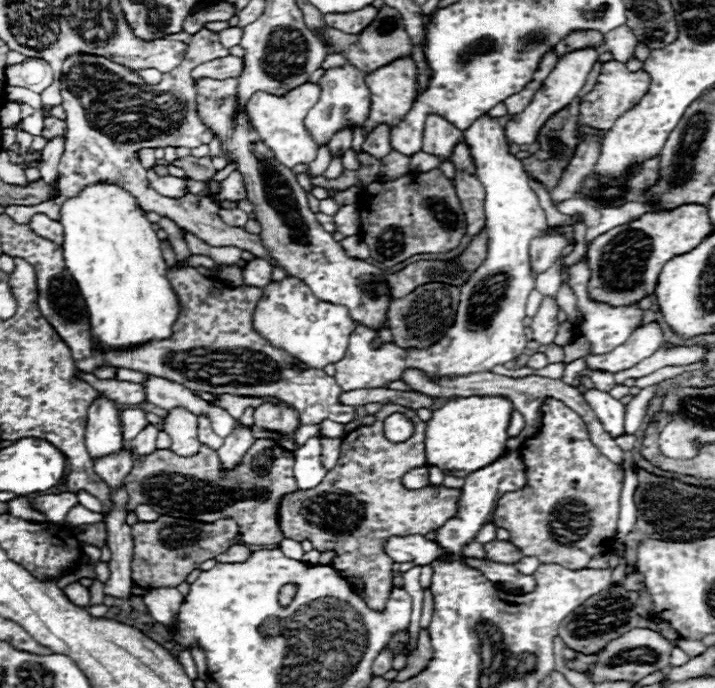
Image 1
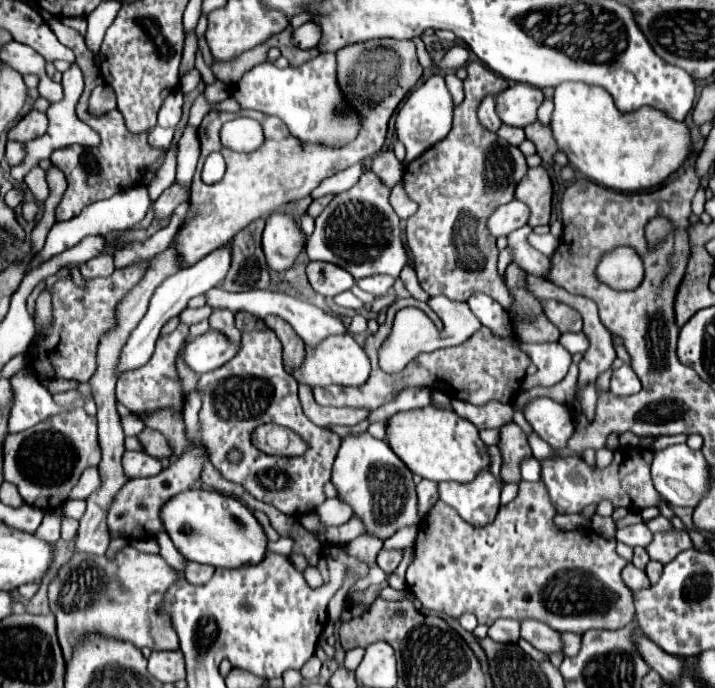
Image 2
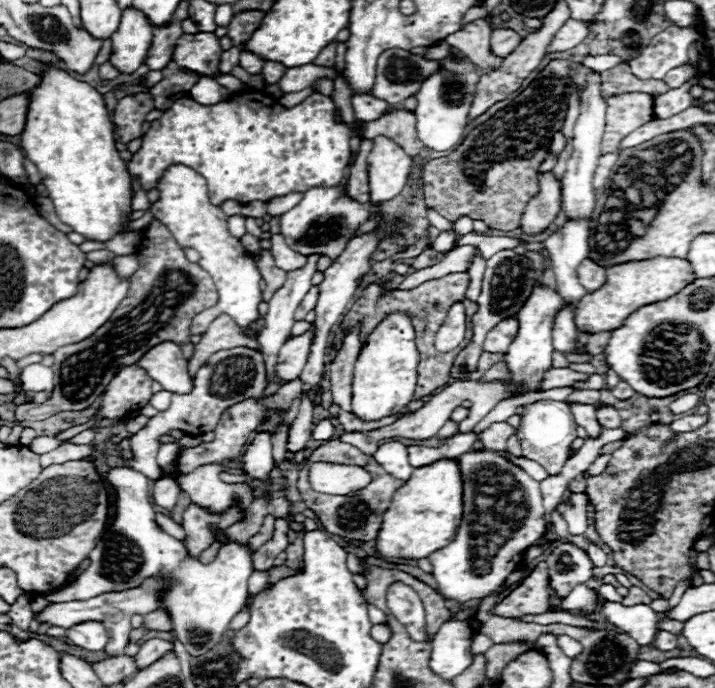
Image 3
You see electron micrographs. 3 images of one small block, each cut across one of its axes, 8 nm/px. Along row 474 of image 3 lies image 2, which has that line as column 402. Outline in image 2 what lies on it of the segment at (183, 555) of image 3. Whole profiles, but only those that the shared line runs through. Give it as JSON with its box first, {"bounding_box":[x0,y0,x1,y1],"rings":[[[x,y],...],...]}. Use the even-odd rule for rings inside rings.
{"bounding_box":[396,74,454,164],"rings":[[[434,74],[422,86],[410,92],[410,96],[406,98],[404,106],[396,116],[396,136],[406,148],[404,164],[410,164],[414,158],[418,158],[422,152],[426,152],[430,146],[434,146],[436,142],[447,136],[452,128],[453,114],[454,104],[450,90],[444,82],[444,76]]]}

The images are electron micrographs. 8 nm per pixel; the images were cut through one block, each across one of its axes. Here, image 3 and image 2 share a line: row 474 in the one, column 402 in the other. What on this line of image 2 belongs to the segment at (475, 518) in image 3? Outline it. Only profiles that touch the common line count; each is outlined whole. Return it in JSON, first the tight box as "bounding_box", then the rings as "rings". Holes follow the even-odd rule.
{"bounding_box":[330,432,420,540],"rings":[[[368,432],[342,438],[342,446],[334,460],[330,482],[338,490],[338,500],[350,504],[352,514],[364,522],[364,530],[370,536],[386,540],[400,528],[420,524],[418,496],[412,472],[384,440],[372,438]]]}

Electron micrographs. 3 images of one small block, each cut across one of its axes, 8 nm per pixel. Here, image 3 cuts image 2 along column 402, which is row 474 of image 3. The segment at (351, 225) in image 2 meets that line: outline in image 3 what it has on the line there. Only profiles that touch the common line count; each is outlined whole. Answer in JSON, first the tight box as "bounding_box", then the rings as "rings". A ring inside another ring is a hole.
{"bounding_box":[242,432,274,480],"rings":[[[258,432],[252,444],[248,446],[246,454],[242,456],[242,470],[252,478],[264,480],[272,468],[274,468],[274,458],[272,458],[270,434]]]}

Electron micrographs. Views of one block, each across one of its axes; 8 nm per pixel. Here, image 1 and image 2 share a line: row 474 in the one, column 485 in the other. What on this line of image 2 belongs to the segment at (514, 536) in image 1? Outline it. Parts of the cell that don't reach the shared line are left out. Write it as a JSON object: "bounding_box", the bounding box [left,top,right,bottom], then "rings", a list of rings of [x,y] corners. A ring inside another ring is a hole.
{"bounding_box":[406,482,634,634],"rings":[[[520,482],[520,492],[518,496],[510,502],[510,504],[504,504],[500,506],[498,514],[496,514],[496,520],[484,528],[474,528],[470,526],[468,522],[464,522],[458,512],[454,512],[454,508],[450,508],[448,504],[442,504],[440,500],[434,504],[434,508],[430,508],[430,516],[426,516],[426,520],[420,522],[418,526],[418,538],[416,538],[416,544],[414,544],[414,552],[416,552],[416,558],[414,562],[408,566],[406,570],[406,582],[408,582],[408,588],[414,592],[414,596],[418,598],[418,602],[428,608],[423,614],[437,614],[437,612],[444,612],[444,614],[437,614],[441,616],[447,622],[448,616],[452,618],[460,618],[464,612],[470,612],[478,618],[478,624],[486,624],[486,626],[492,626],[498,618],[514,618],[514,620],[526,620],[526,618],[532,618],[532,620],[538,620],[538,622],[544,622],[548,624],[550,628],[558,630],[558,632],[576,632],[576,634],[584,634],[586,630],[618,630],[626,624],[630,624],[634,620],[634,592],[622,582],[622,568],[628,564],[628,560],[624,560],[622,556],[616,554],[616,540],[606,540],[602,536],[598,536],[594,530],[590,528],[578,528],[578,530],[570,530],[570,532],[564,532],[560,528],[556,528],[554,524],[554,516],[556,516],[556,508],[552,506],[550,502],[550,496],[546,496],[546,486],[542,482]]]}

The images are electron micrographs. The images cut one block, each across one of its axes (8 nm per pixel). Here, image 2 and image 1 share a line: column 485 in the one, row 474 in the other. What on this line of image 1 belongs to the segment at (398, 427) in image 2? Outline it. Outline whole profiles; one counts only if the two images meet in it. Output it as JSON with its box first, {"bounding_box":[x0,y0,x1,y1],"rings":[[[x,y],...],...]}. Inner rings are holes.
{"bounding_box":[426,396,512,478],"rings":[[[500,396],[456,398],[434,410],[426,426],[426,460],[450,476],[466,478],[468,474],[492,464],[508,440],[506,428],[512,414],[512,402]]]}

